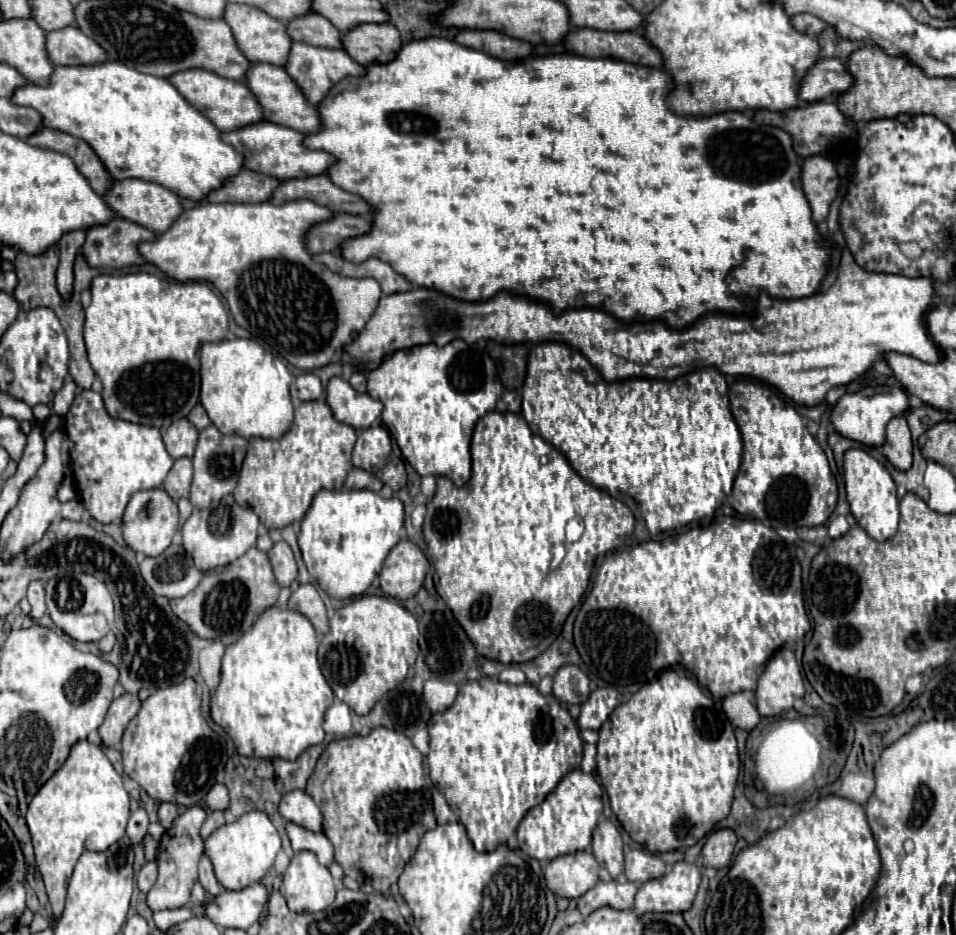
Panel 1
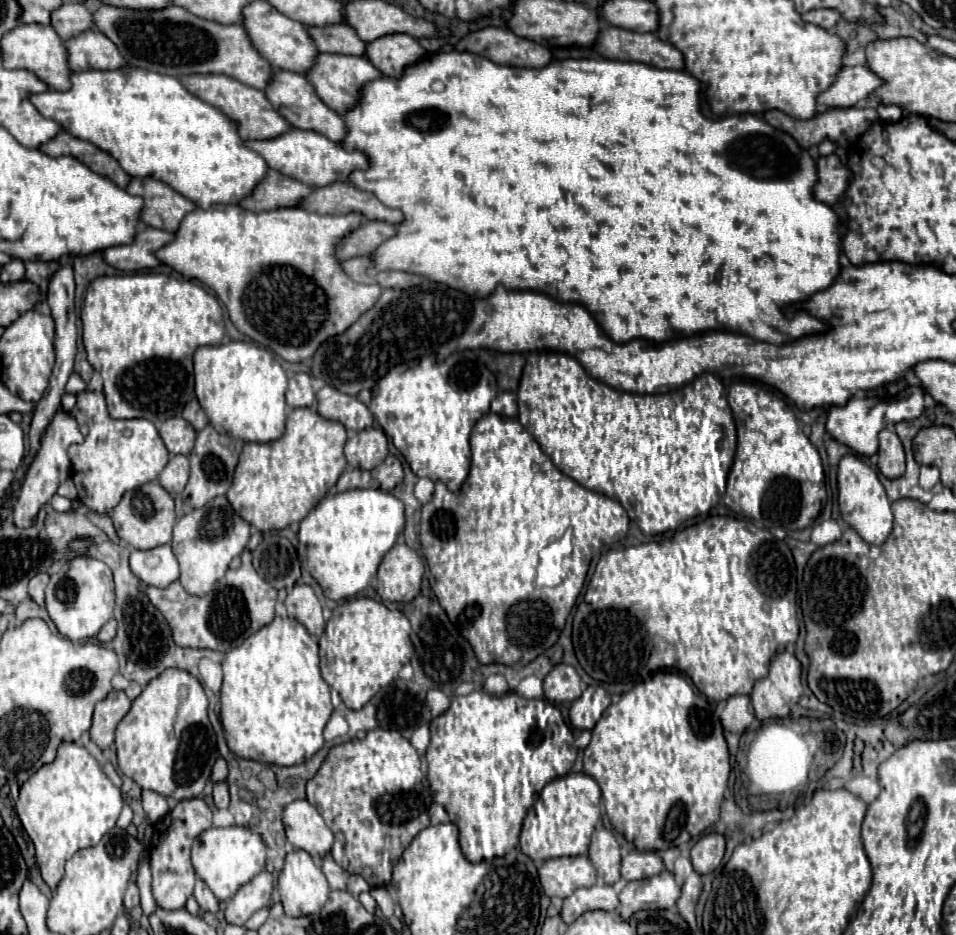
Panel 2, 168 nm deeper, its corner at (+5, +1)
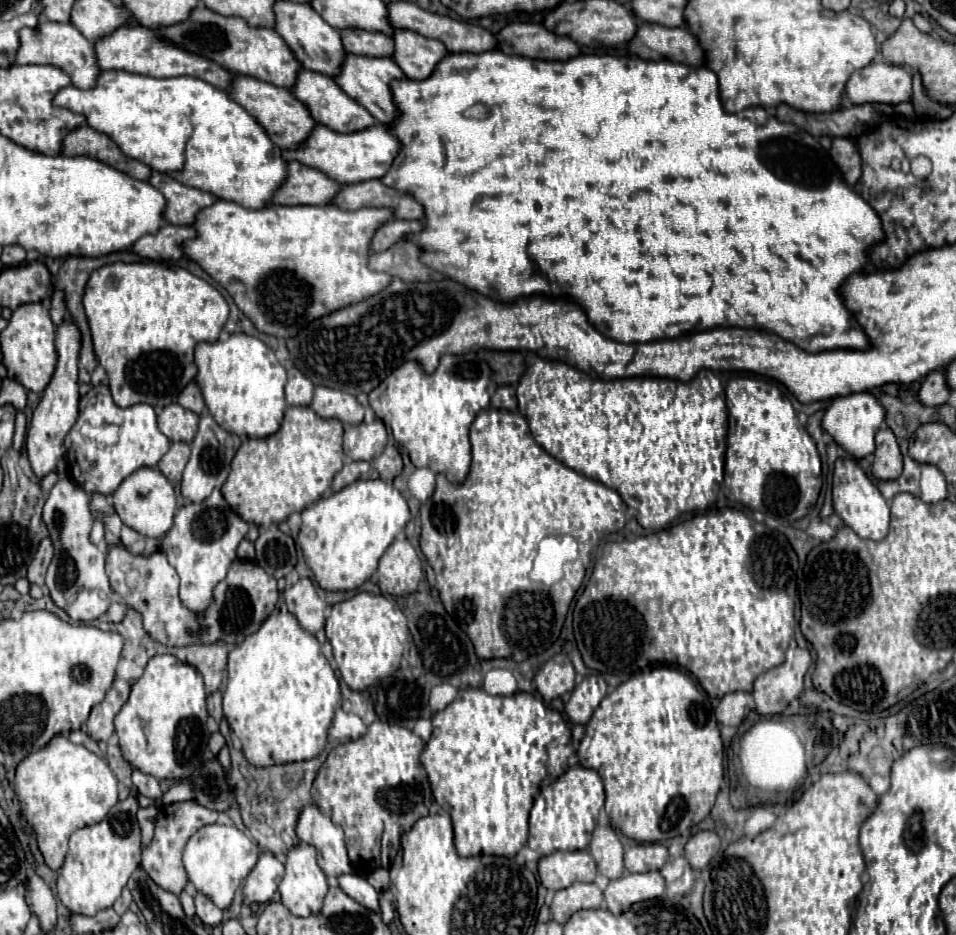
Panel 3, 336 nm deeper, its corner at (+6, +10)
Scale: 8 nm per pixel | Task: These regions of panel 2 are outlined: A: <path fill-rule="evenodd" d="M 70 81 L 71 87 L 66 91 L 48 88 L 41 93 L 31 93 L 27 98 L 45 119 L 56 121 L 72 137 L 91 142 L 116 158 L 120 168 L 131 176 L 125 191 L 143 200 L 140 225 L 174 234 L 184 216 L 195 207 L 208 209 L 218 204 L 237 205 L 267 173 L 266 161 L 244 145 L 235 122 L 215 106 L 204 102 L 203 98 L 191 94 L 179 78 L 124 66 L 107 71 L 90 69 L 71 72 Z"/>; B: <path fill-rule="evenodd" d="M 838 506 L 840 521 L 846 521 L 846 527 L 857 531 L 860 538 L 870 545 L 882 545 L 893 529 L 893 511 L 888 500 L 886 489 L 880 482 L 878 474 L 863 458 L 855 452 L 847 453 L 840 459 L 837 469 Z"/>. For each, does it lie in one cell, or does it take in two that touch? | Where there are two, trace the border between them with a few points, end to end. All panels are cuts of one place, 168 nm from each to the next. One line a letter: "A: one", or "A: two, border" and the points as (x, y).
A: two, border (131, 177), (152, 176), (162, 180), (196, 206)
B: one

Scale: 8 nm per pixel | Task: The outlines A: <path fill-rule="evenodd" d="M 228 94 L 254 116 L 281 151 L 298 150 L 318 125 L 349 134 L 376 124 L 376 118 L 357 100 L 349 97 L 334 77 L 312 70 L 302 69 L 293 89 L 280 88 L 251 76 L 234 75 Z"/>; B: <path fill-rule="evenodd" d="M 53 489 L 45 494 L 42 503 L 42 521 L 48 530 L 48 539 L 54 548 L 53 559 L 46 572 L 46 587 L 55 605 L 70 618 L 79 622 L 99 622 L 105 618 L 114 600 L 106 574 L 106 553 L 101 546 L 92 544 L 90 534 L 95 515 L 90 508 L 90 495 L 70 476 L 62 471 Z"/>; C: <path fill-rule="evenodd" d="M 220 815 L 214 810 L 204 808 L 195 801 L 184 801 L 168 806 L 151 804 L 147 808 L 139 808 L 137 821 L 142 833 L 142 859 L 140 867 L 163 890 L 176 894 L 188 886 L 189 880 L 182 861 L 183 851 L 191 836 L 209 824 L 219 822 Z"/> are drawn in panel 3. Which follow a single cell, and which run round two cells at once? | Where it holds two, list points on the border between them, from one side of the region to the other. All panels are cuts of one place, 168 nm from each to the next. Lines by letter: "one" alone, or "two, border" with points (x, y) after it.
A: two, border (292, 89), (292, 93), (306, 106), (310, 115), (318, 124)
B: one
C: two, border (160, 806), (156, 813), (152, 837), (142, 847)

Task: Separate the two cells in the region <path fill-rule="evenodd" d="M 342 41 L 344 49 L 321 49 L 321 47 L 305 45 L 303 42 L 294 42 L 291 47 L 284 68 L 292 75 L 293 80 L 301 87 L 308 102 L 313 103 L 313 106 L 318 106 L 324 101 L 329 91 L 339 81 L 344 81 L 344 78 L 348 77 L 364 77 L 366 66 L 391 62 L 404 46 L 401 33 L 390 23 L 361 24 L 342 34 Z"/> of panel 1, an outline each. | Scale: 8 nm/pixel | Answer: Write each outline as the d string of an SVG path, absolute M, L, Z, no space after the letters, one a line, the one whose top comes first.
M390 23L361 24L342 34L344 50L362 66L387 64L404 46L401 33Z
M303 42L293 43L284 68L292 75L293 80L301 87L308 102L313 103L313 106L318 106L324 101L329 91L339 81L344 81L344 78L348 77L364 77L366 73L366 67L355 62L344 49L321 49L321 47L305 45Z

